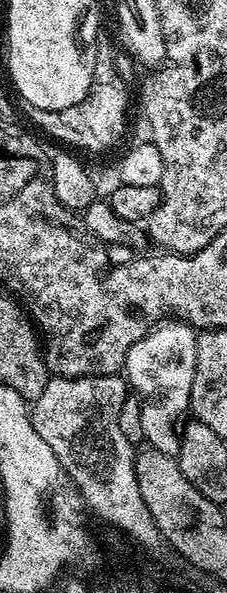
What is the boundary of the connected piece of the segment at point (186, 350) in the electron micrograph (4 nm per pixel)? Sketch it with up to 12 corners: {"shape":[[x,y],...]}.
{"shape":[[156,324],[127,351],[144,441],[174,458],[196,329]]}

